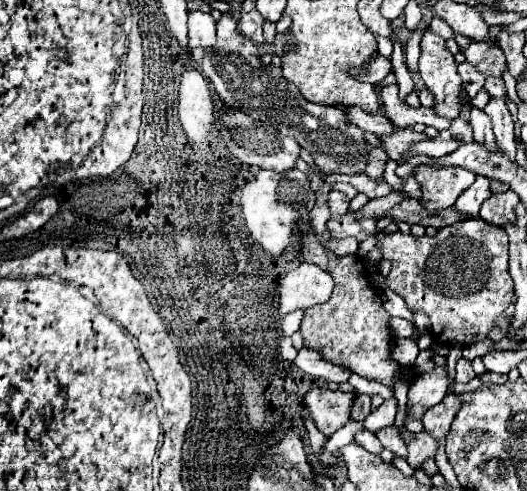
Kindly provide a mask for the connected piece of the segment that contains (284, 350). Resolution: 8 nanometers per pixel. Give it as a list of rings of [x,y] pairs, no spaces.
[[[283,337],[278,342],[278,355],[281,359],[292,362],[297,355],[297,350],[293,347],[290,337]]]

